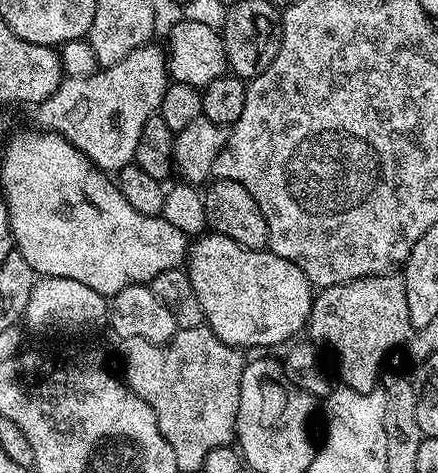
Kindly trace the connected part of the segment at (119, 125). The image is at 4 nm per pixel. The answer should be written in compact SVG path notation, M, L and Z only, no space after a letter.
M154 46L136 49L124 57L124 61L103 67L88 77L63 78L56 93L37 104L37 126L63 135L107 173L117 173L124 165L134 162L140 129L144 129L144 121L158 114L158 106L168 86L165 50Z

